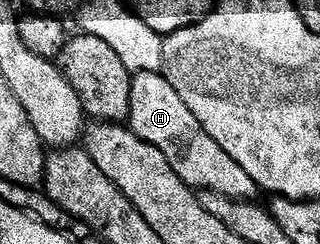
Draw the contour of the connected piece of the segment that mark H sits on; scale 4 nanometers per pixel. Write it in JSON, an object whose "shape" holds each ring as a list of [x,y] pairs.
{"shape":[[[139,72],[133,76],[131,110],[127,127],[136,136],[143,138],[143,142],[151,142],[151,146],[155,146],[155,150],[167,154],[167,162],[171,162],[171,170],[175,170],[175,174],[179,174],[179,178],[183,178],[183,182],[188,188],[214,192],[232,200],[253,202],[258,199],[259,189],[251,178],[251,174],[247,174],[247,170],[243,170],[243,166],[239,166],[239,162],[235,162],[235,158],[231,158],[231,154],[227,154],[227,150],[223,150],[223,146],[219,146],[219,142],[215,142],[215,138],[211,138],[207,134],[207,130],[203,130],[199,118],[195,118],[195,114],[191,114],[187,102],[183,102],[183,98],[179,98],[179,94],[175,94],[175,86],[171,86],[171,82],[167,82],[167,78],[161,72]]]}

